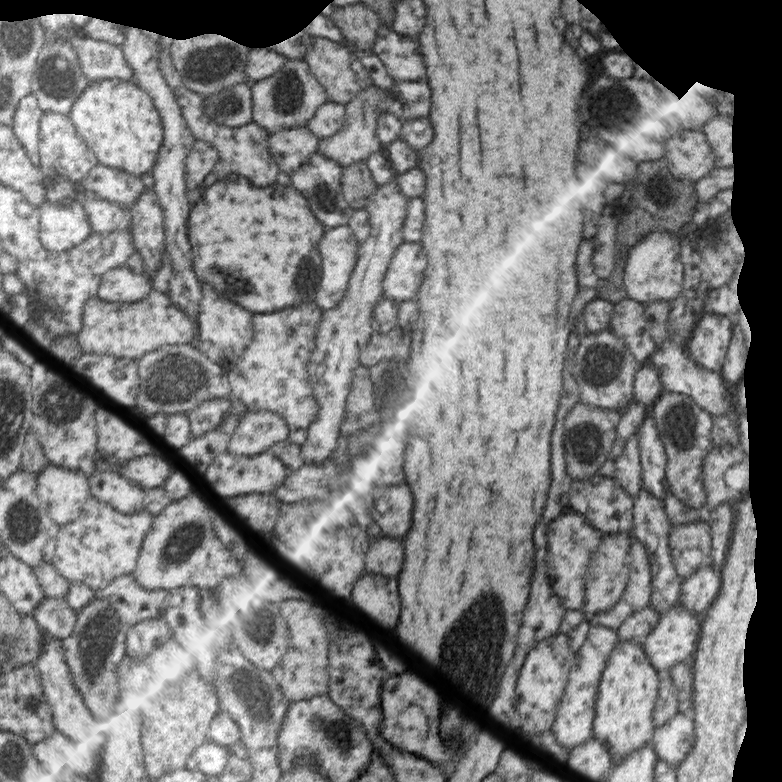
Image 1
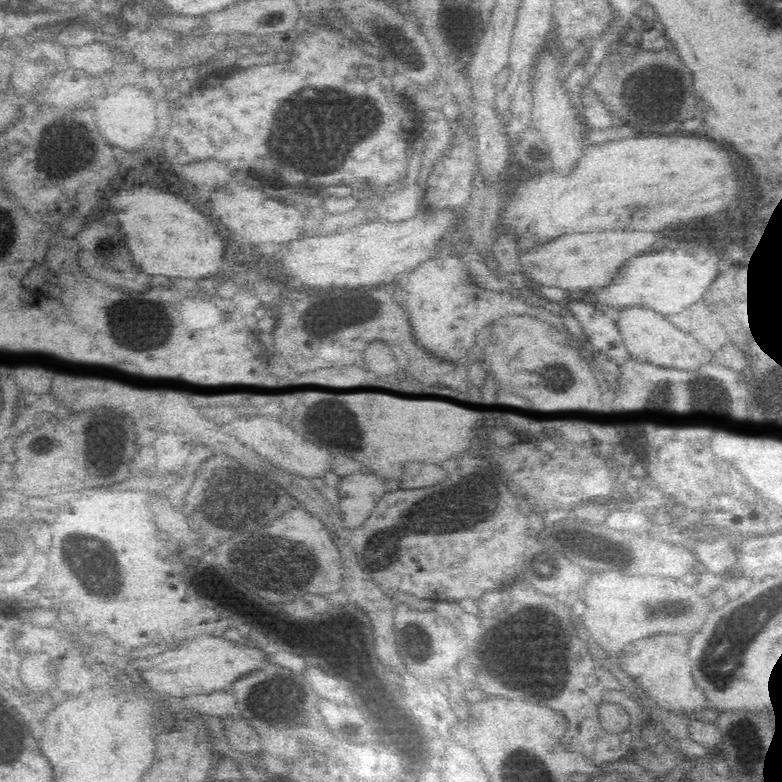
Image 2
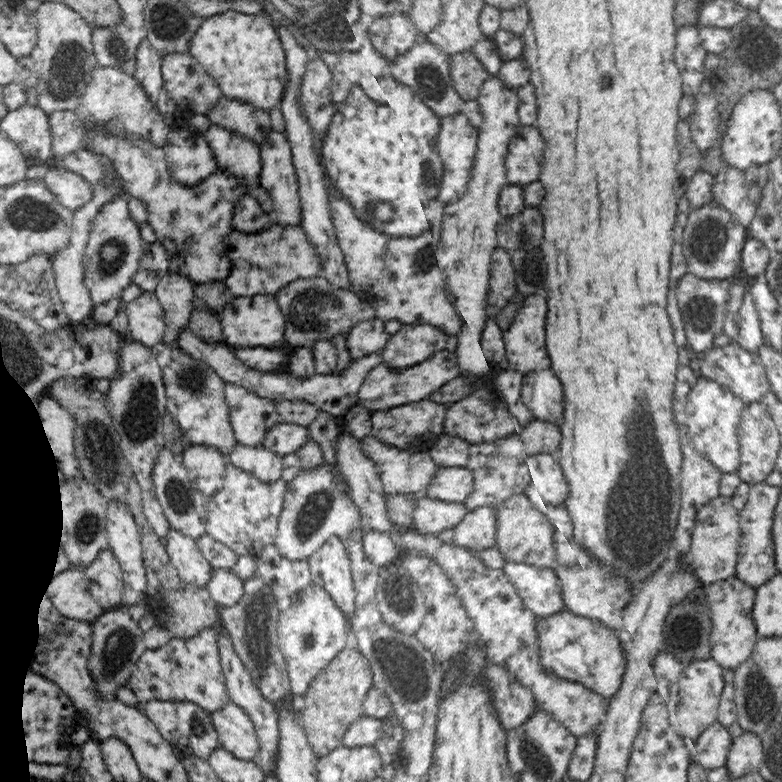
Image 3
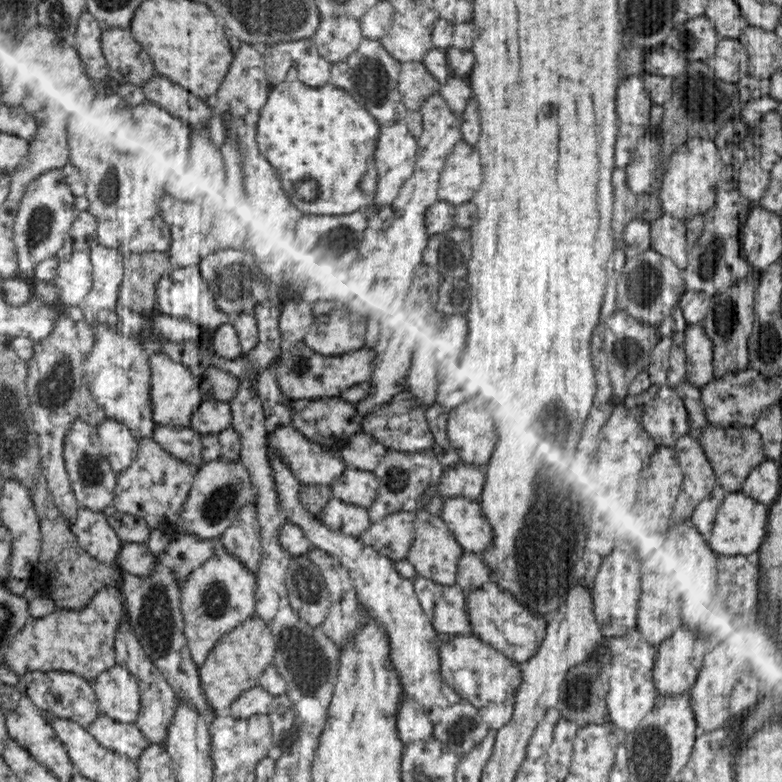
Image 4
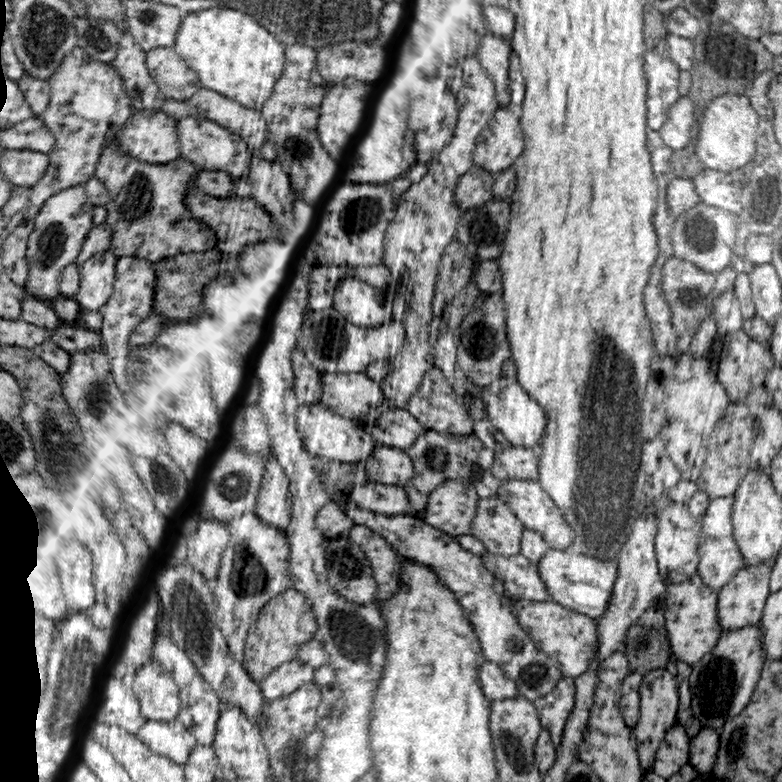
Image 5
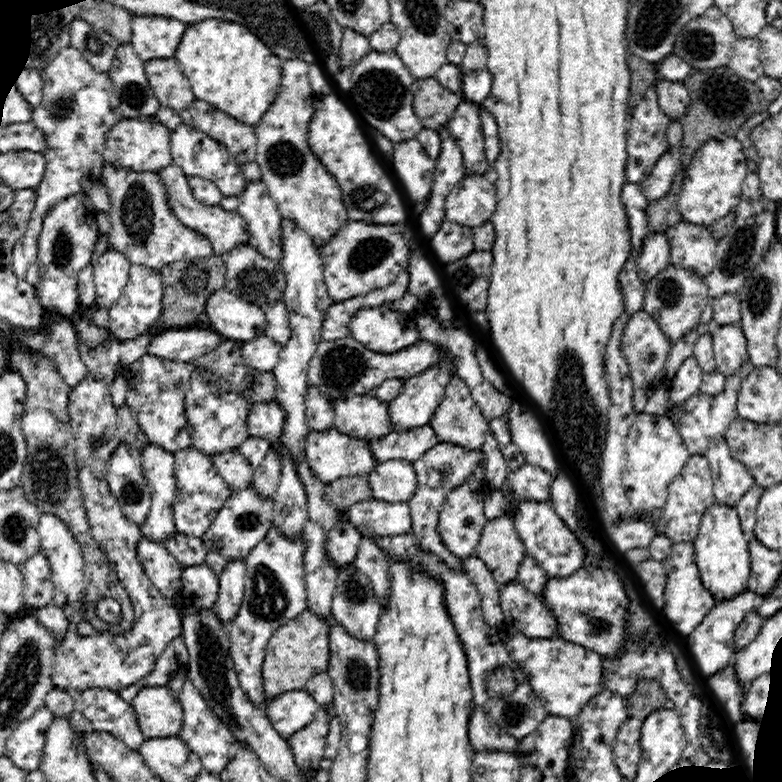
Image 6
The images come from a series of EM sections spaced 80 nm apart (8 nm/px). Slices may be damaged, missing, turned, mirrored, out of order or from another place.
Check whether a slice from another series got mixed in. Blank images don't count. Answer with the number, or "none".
2

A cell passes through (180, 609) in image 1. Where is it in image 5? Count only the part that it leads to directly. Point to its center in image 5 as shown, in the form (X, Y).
(273, 509)

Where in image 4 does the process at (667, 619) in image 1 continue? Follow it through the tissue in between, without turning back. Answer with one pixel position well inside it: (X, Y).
(740, 525)

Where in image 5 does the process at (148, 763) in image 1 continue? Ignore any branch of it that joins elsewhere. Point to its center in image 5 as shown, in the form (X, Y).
(280, 631)

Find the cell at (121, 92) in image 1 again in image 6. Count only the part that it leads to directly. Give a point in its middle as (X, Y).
(227, 64)

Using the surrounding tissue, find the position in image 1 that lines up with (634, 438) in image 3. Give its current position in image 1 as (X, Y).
(486, 566)

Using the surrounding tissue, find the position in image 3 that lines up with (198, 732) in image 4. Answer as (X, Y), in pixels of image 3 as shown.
(312, 770)

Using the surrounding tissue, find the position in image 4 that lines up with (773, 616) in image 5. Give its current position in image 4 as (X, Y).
(719, 674)

